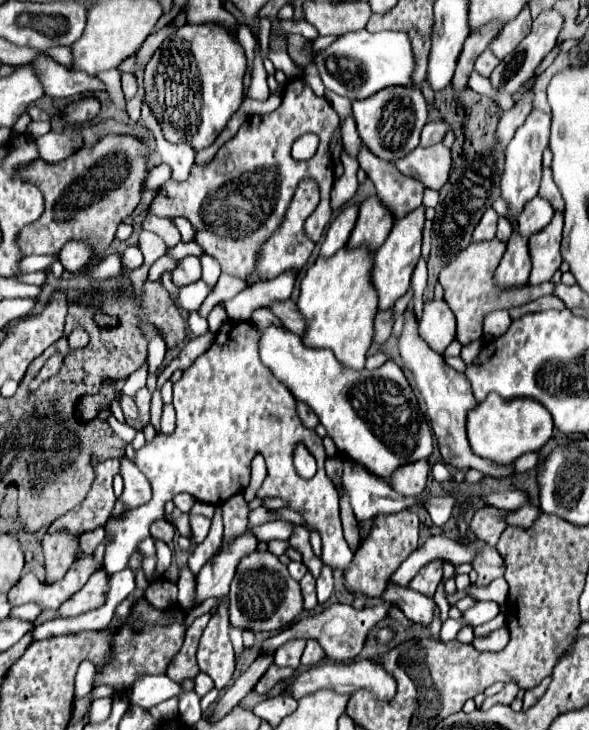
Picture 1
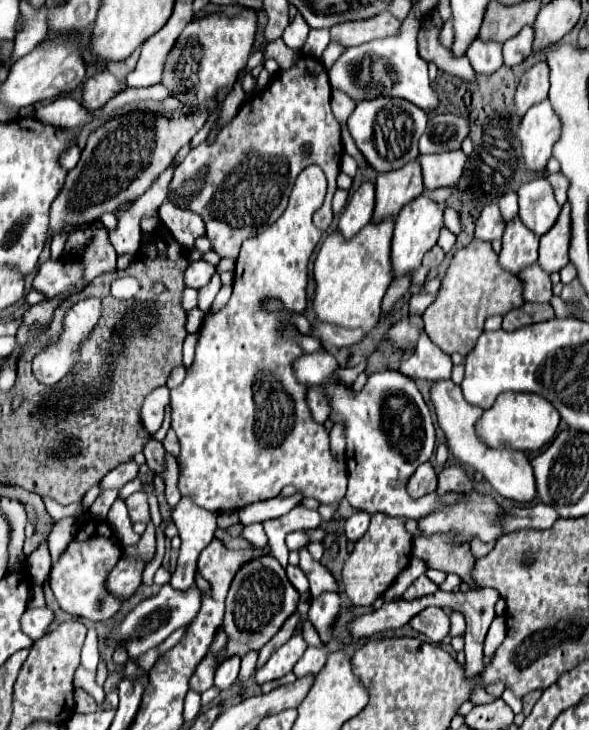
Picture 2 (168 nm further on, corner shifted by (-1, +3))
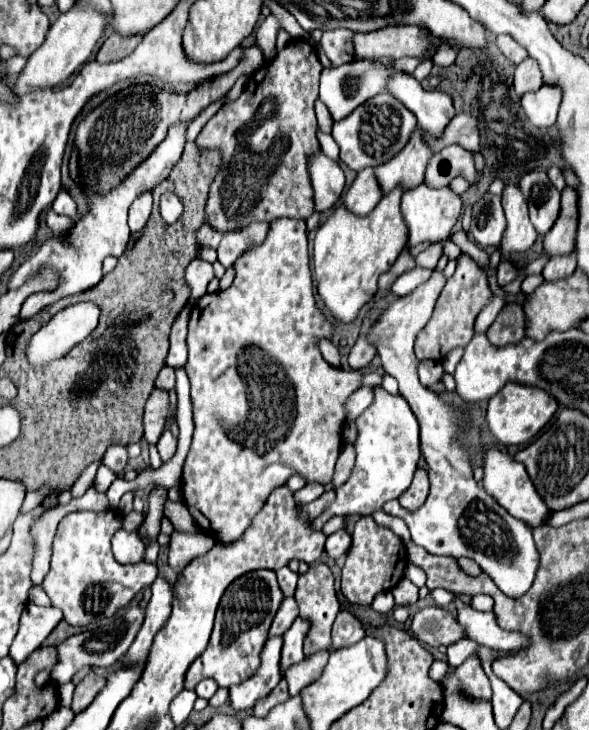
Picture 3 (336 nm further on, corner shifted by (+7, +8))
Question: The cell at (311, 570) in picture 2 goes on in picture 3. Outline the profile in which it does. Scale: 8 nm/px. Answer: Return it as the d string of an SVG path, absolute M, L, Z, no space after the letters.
M308 570L306 574L302 574L298 578L298 588L296 588L296 602L300 606L300 618L302 620L308 620L310 622L310 630L304 638L304 656L312 656L320 650L328 650L332 648L332 642L330 642L330 628L336 620L336 614L340 610L340 604L338 604L338 596L336 596L336 590L334 590L334 576L328 570Z

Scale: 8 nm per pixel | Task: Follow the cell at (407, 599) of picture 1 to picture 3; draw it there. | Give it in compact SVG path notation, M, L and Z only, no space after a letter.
M436 606L418 610L414 614L412 632L418 640L422 640L434 648L450 646L450 644L466 638L466 632L458 624L458 620L452 618L452 614L448 610L436 608Z

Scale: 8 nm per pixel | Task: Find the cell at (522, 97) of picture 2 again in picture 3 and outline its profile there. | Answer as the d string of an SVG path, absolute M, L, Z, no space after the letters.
M526 58L516 66L516 74L514 74L514 90L518 96L526 94L526 92L534 92L544 84L542 80L542 72L536 60Z

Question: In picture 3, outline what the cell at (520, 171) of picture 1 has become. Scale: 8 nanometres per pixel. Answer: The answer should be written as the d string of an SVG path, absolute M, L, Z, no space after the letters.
M544 84L536 92L526 92L520 98L520 104L522 104L522 110L526 112L532 126L550 128L556 122L560 98L562 98L562 92L558 86Z

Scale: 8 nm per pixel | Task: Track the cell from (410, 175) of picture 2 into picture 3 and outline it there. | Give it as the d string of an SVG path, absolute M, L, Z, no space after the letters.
M414 130L408 144L392 160L374 170L384 194L388 194L398 184L402 184L406 190L420 186L424 182L424 172L430 158L432 148L426 144L424 136Z

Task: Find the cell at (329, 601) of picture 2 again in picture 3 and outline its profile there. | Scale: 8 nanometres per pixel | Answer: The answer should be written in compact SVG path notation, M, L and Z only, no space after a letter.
M298 618L286 630L284 646L282 646L282 658L280 658L280 674L282 676L284 676L286 668L290 668L292 664L298 664L298 662L304 660L304 654L302 654L304 632L308 632L308 624L304 624L304 620L298 620Z

